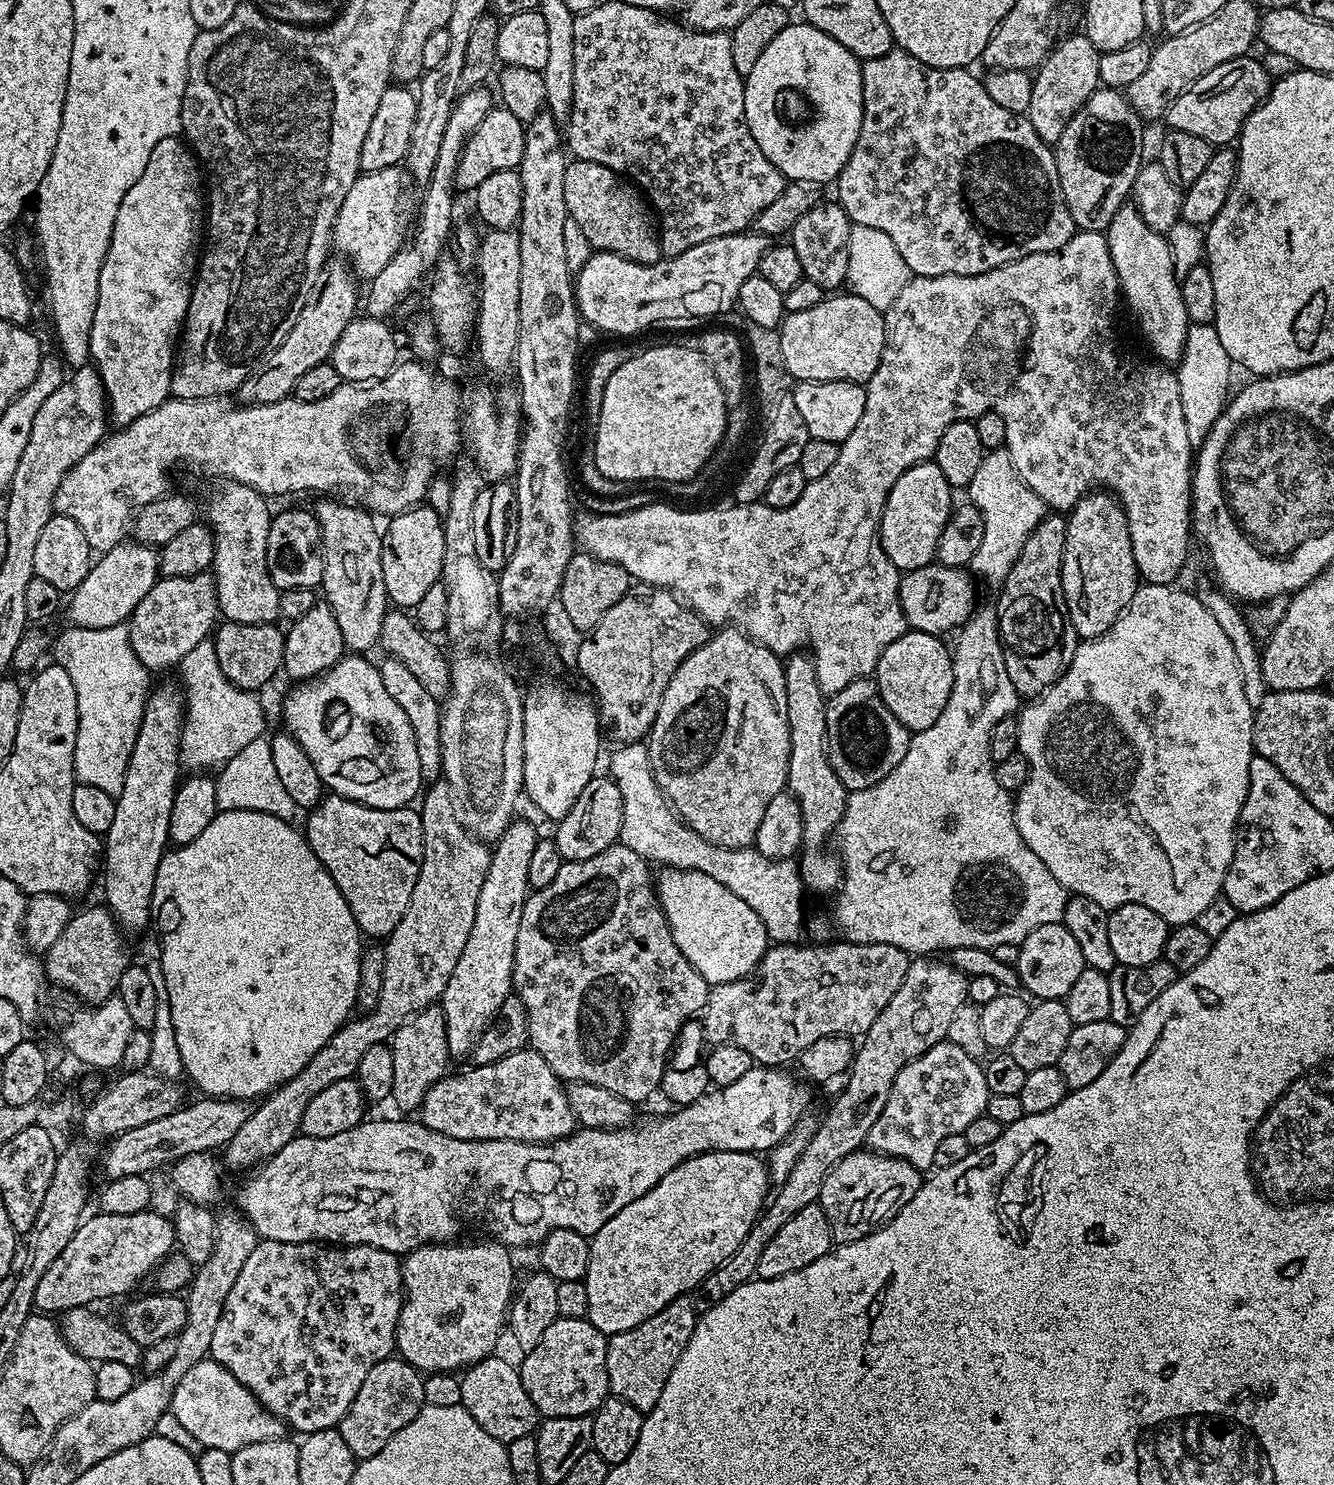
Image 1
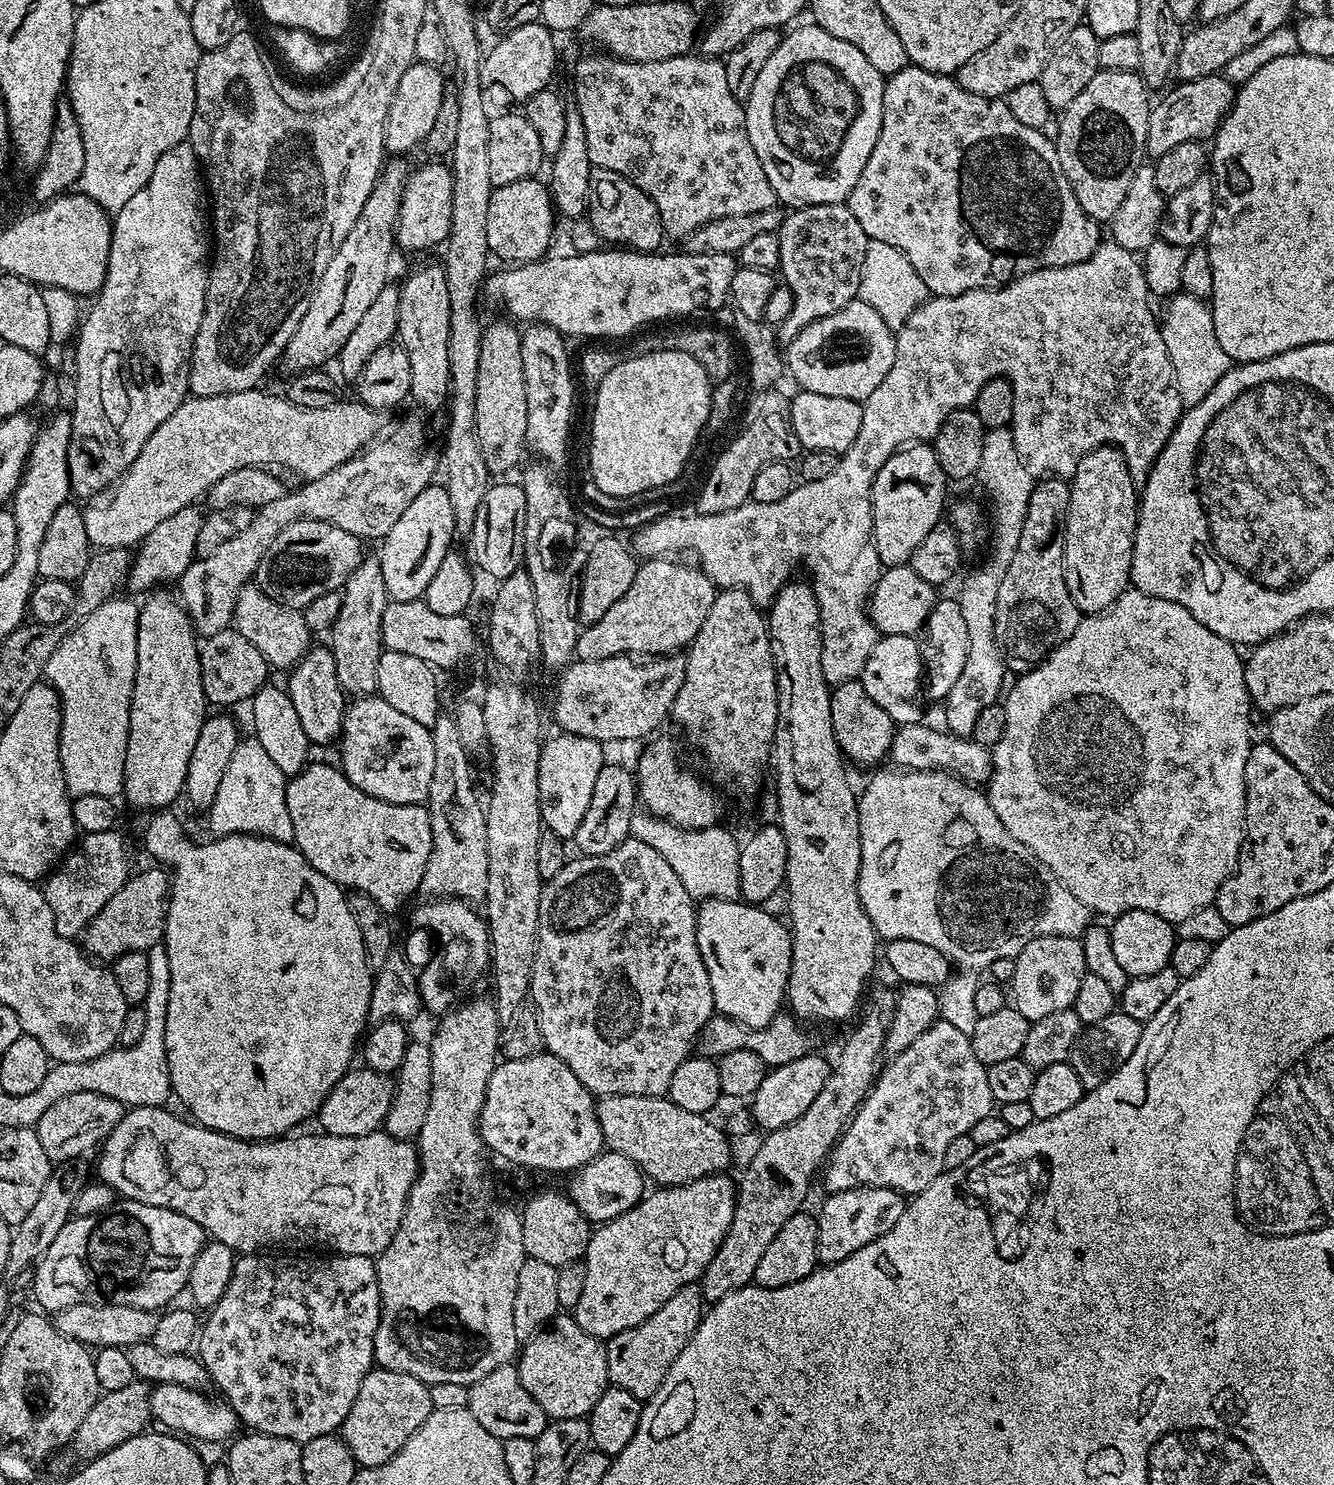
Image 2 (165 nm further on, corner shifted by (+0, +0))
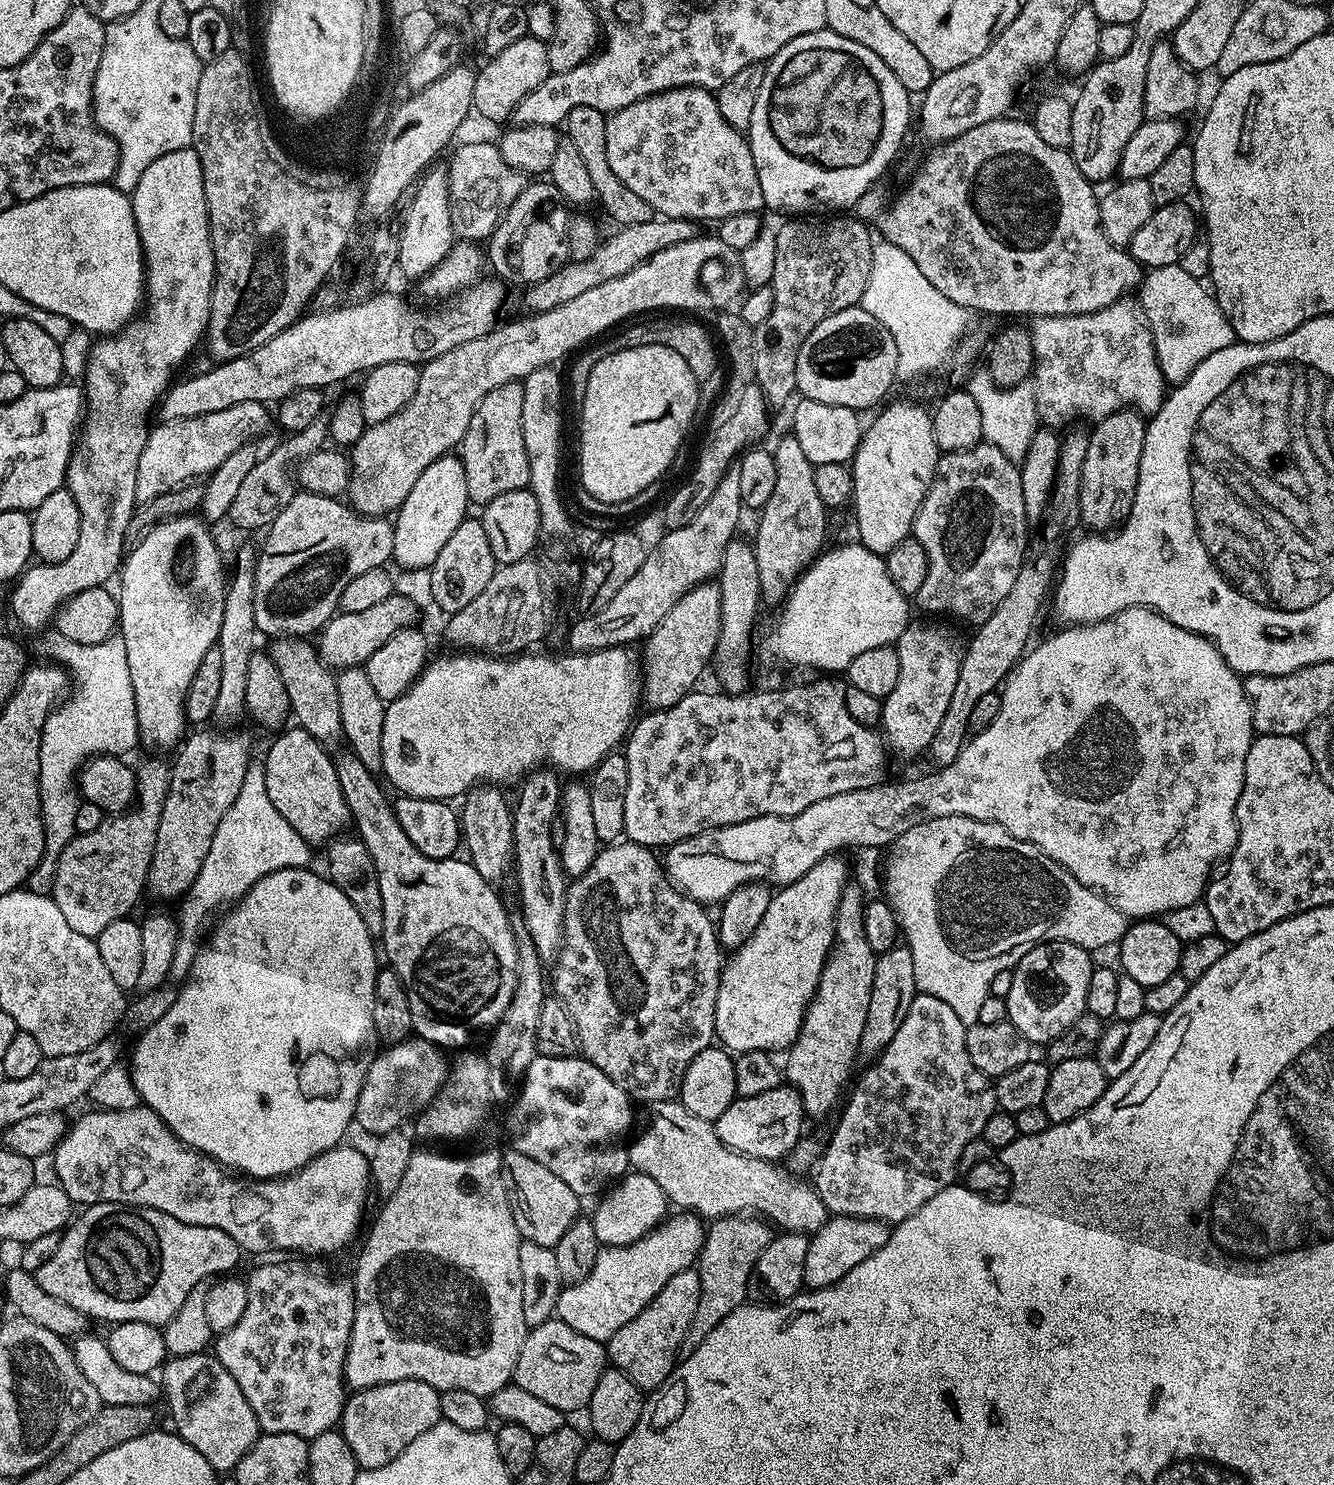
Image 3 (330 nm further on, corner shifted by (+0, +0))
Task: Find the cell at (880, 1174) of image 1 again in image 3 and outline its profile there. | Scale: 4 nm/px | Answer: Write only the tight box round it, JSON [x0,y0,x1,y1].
[805,1216,889,1289]

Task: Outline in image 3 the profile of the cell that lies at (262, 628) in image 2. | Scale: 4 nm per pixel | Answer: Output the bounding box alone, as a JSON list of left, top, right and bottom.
[270,638,342,746]

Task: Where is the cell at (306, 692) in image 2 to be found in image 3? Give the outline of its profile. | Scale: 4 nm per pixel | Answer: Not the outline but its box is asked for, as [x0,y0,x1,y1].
[334,750,518,1050]

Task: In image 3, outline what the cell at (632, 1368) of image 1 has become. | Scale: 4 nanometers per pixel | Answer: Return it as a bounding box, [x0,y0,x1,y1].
[606,1270,700,1390]

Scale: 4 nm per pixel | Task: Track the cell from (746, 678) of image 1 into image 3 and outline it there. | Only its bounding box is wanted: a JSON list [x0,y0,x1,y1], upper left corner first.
[714,538,762,694]

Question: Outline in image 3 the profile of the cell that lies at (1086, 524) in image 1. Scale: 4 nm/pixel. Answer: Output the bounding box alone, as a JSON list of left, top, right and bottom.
[1080,408,1146,534]

